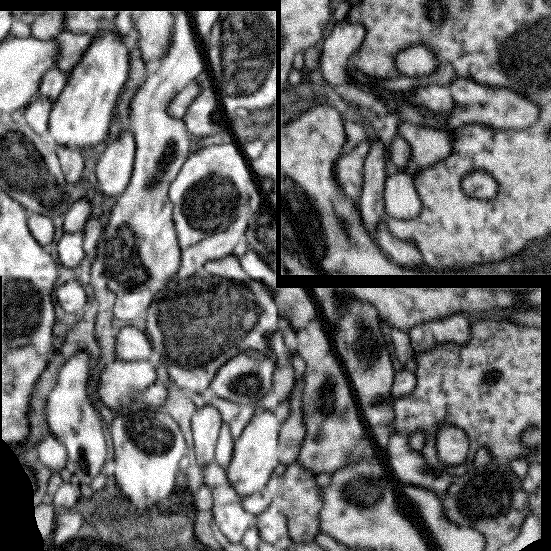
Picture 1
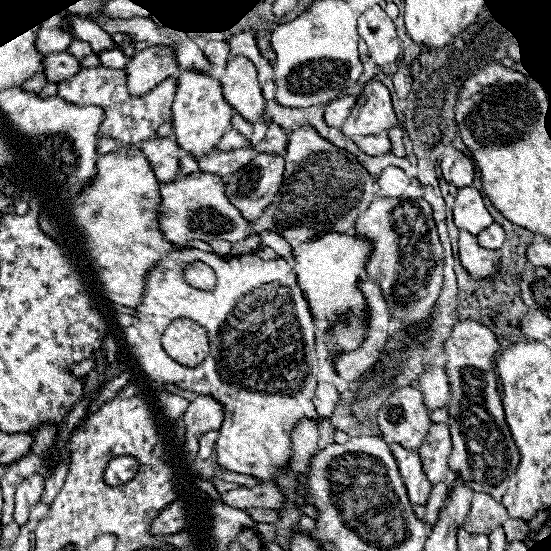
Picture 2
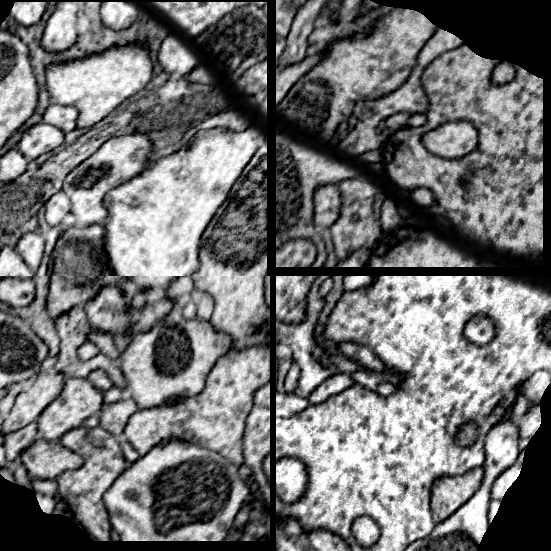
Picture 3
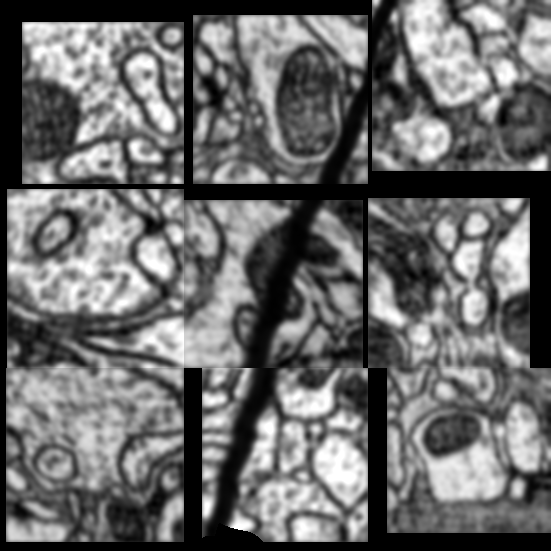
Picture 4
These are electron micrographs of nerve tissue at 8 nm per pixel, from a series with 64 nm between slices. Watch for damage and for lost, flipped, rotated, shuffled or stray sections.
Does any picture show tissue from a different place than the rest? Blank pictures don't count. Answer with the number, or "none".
none

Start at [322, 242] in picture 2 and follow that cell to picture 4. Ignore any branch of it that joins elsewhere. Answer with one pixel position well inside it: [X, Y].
[346, 296]

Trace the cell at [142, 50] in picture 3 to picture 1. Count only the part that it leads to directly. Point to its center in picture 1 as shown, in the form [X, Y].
[92, 230]

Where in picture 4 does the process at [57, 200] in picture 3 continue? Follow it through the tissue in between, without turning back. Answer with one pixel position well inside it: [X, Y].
[421, 334]

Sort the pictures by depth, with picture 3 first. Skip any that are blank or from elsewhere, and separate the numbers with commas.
3, 2, 4, 1

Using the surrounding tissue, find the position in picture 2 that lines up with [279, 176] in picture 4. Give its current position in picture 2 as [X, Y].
[300, 443]

